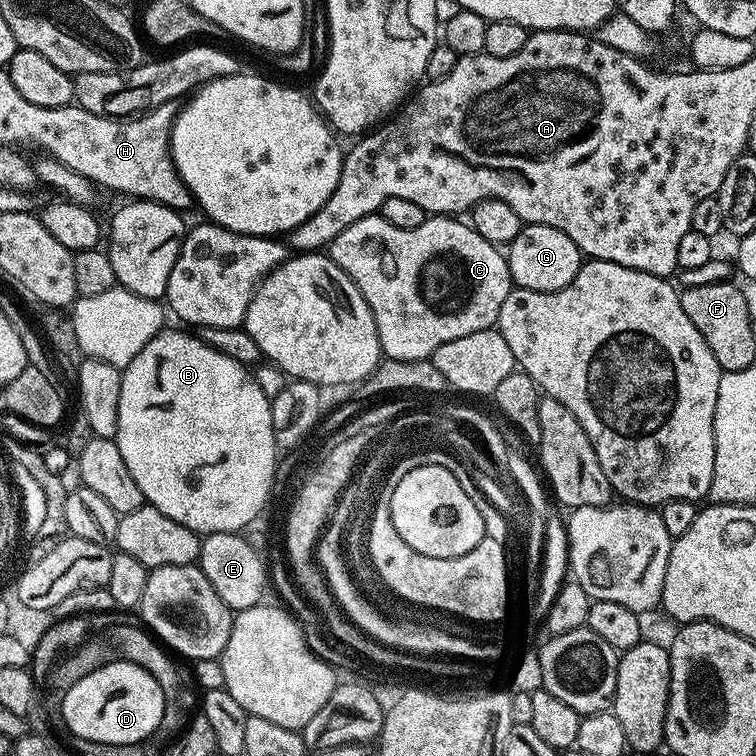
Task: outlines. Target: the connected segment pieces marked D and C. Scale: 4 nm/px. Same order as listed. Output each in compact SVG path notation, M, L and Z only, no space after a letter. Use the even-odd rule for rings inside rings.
M123 658L109 659L100 668L74 683L66 692L61 714L66 729L73 737L90 743L134 744L150 741L159 724L165 723L165 700L162 687L140 665Z
M379 214L364 216L358 222L346 226L346 230L342 230L342 234L338 234L338 238L332 240L330 259L356 283L356 289L362 294L372 315L376 334L380 339L381 353L389 360L427 361L432 352L438 350L438 346L442 346L446 342L454 342L454 338L466 338L466 334L474 334L478 330L493 327L502 302L506 302L509 292L514 287L512 276L508 273L508 261L505 253L497 245L490 241L484 241L463 219L453 218L448 214L429 215L422 222L422 226L414 226L414 230L402 230L398 226L390 226L390 222L386 222Z

